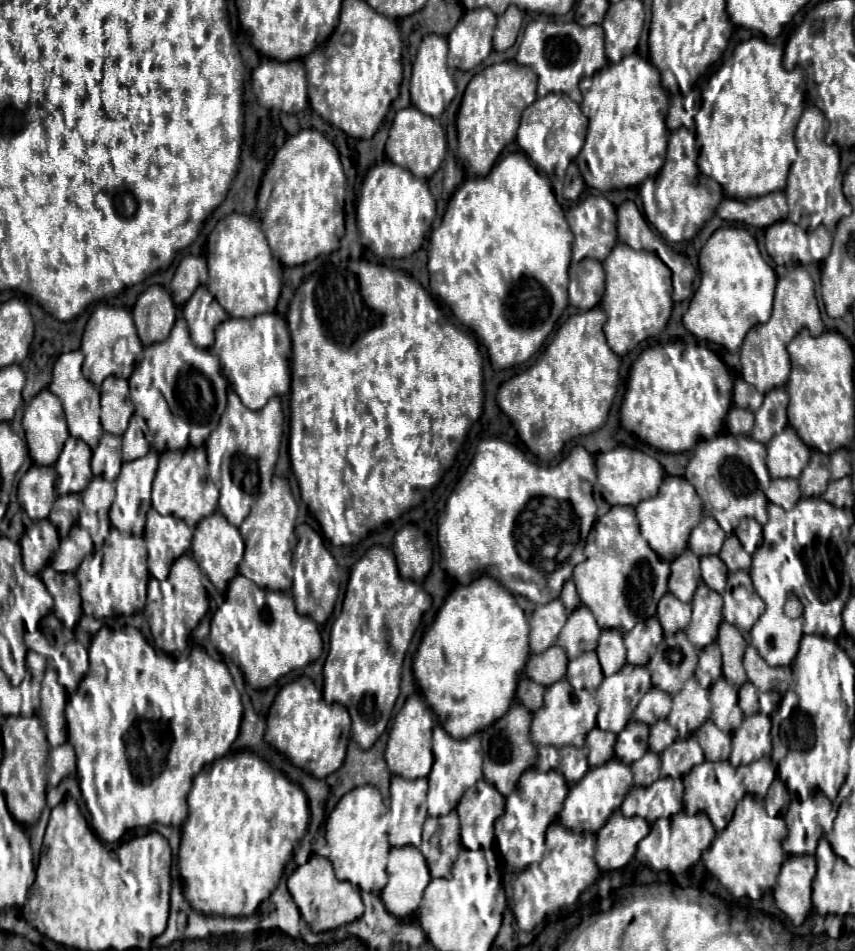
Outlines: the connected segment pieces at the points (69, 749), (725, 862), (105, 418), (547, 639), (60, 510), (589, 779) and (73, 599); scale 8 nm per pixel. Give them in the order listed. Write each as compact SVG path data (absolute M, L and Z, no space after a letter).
M69 742L51 748L47 758L47 778L51 786L57 786L65 776L75 774L75 751Z
M747 794L743 800L739 800L733 820L727 824L727 828L717 834L713 844L703 852L703 864L735 898L747 896L751 900L759 900L769 888L773 888L777 872L785 860L779 838L783 834L783 818L767 816L763 802Z
M105 378L101 386L100 406L103 430L115 436L123 436L133 414L133 402L129 398L129 386L125 378Z
M551 600L549 604L537 606L531 614L531 638L529 646L531 652L545 652L545 648L553 646L561 628L567 622L567 612L561 604L561 600Z
M80 494L60 496L53 504L49 520L55 524L59 536L67 536L71 526L77 522L78 510L83 505Z
M611 758L601 766L591 768L577 784L571 786L563 810L559 814L559 822L573 830L573 832L597 832L605 820L621 806L625 794L633 788L633 772L627 764L621 764L621 760Z
M47 566L41 572L41 580L51 592L55 600L55 616L65 624L65 628L73 630L75 624L81 618L81 598L79 598L79 584L73 574L55 572L51 566Z

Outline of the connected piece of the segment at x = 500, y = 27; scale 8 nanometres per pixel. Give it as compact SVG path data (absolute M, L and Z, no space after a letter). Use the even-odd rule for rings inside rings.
M509 6L497 20L497 28L495 28L495 34L493 34L493 48L499 50L499 52L511 48L517 40L523 21L523 12L515 6Z

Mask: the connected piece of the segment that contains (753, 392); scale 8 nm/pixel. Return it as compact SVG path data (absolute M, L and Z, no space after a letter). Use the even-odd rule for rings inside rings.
M743 378L735 380L733 402L735 402L737 408L749 408L755 412L763 403L763 399L763 395L751 386L751 384L747 384Z

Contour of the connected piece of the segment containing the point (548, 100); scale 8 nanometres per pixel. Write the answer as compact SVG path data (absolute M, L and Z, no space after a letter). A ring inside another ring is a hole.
M548 94L537 98L523 112L521 126L517 130L517 144L525 150L529 160L547 176L563 180L569 162L583 148L587 132L588 119L583 115L580 106L563 94Z

